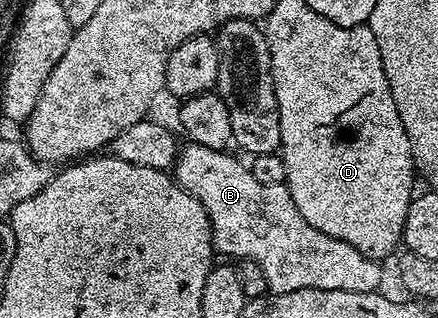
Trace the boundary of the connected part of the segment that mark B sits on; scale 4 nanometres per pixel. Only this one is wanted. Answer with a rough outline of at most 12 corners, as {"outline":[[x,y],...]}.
{"outline":[[188,141],[179,187],[216,251],[268,291],[378,291],[374,258],[325,236],[284,184]]}

